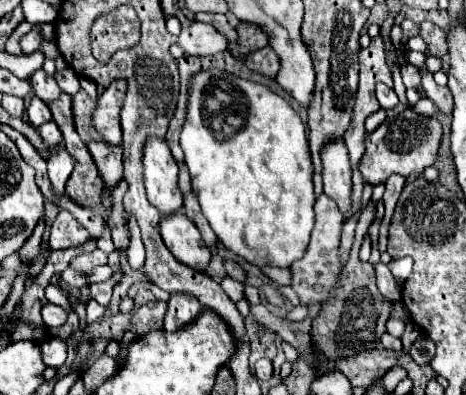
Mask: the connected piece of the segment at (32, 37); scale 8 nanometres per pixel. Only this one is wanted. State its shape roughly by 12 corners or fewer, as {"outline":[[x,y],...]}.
{"outline":[[41,27],[33,29],[21,39],[23,51],[29,53],[39,49],[43,43]]}

